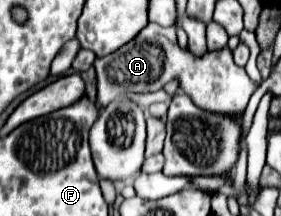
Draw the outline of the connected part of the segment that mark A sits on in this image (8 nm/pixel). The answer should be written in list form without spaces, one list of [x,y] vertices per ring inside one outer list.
[[[149,23],[133,41],[119,51],[95,61],[97,71],[97,101],[103,105],[111,101],[129,99],[131,93],[153,93],[163,89],[173,77],[179,79],[179,87],[193,99],[193,103],[205,111],[239,115],[245,111],[249,97],[255,93],[257,83],[247,71],[233,61],[233,53],[225,47],[221,51],[193,57],[187,49],[177,45],[175,27],[161,27]]]

